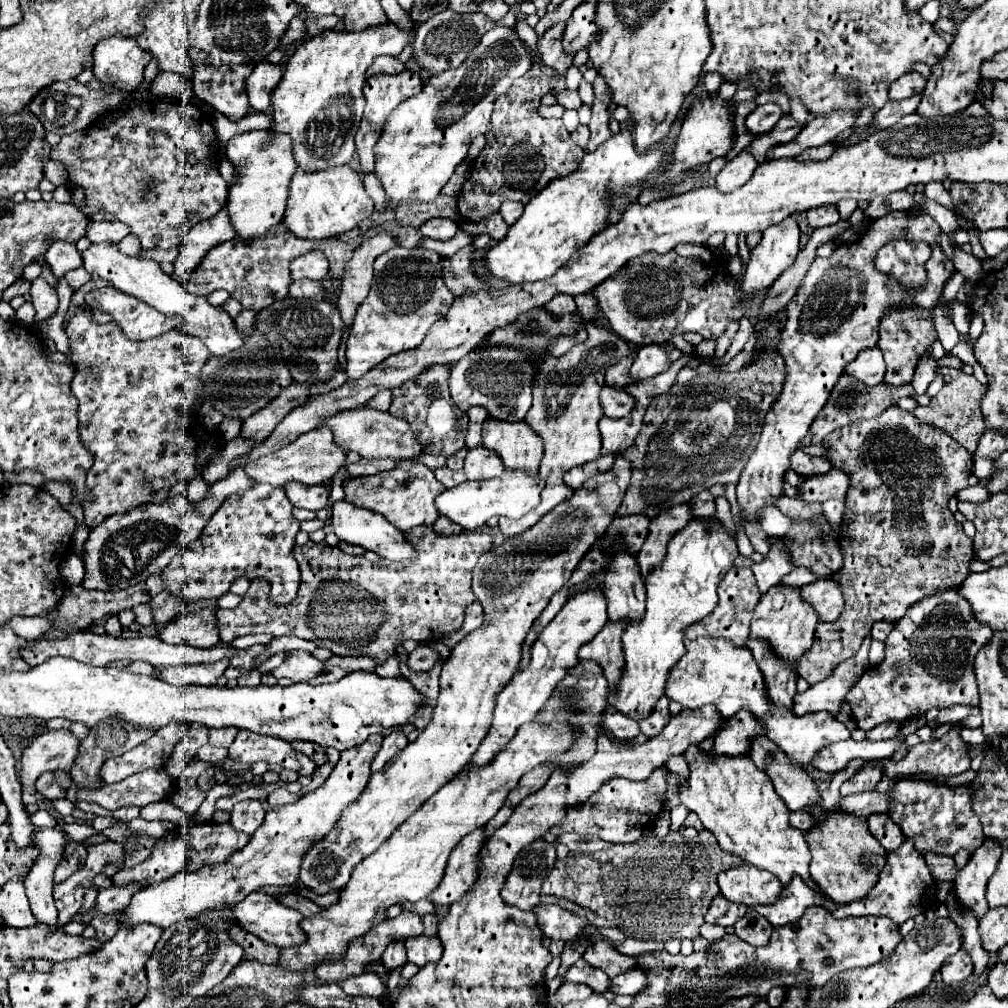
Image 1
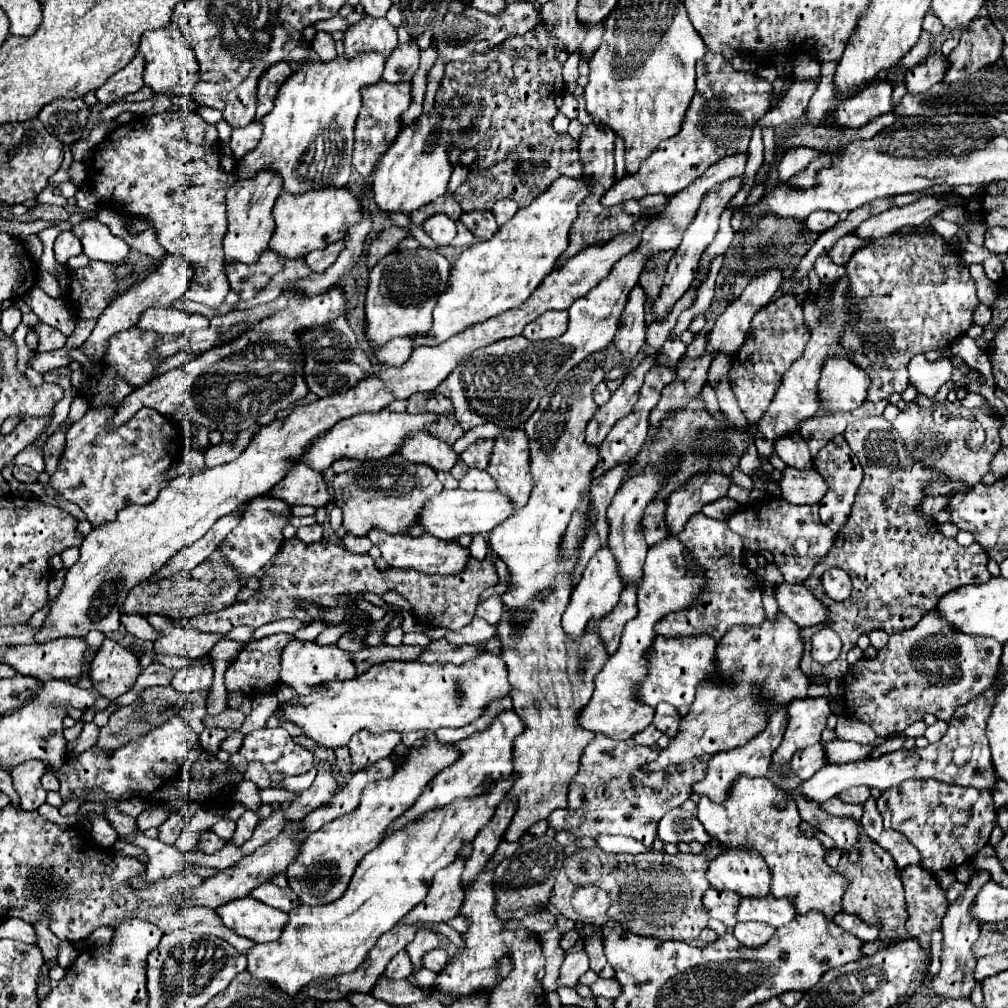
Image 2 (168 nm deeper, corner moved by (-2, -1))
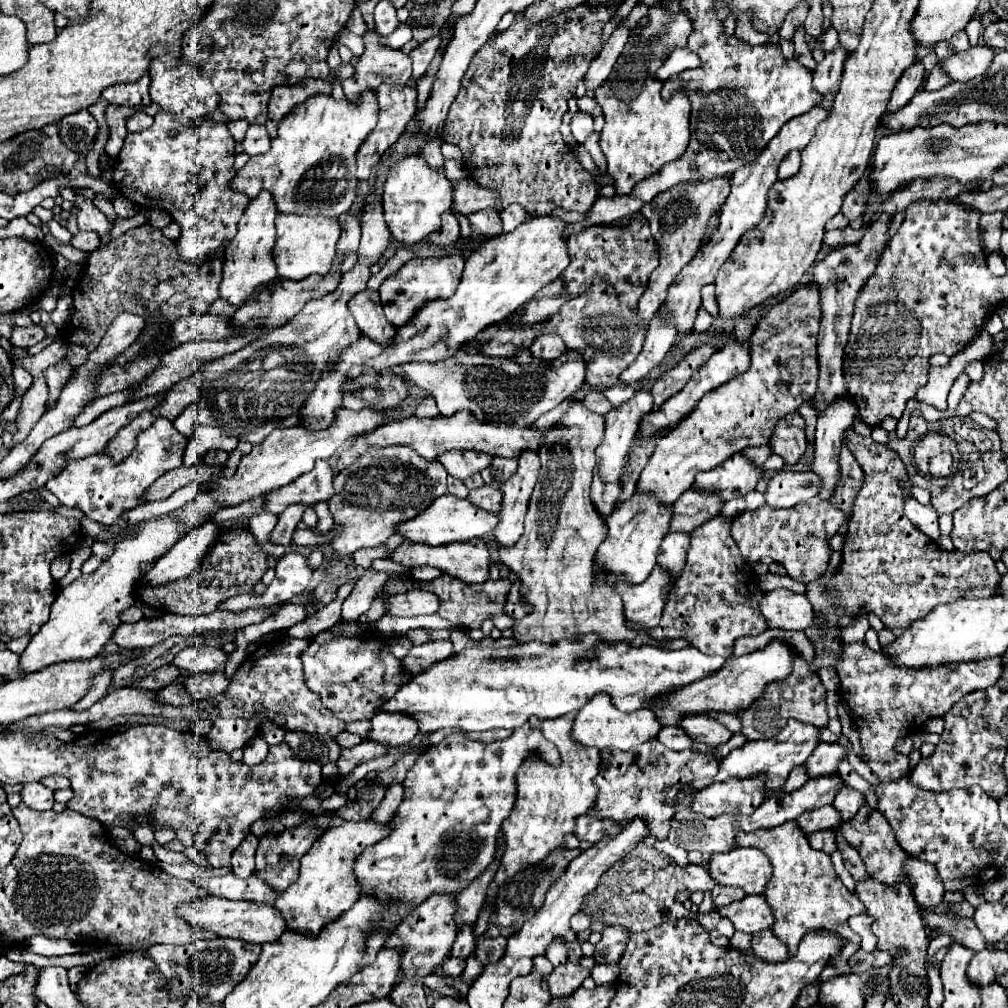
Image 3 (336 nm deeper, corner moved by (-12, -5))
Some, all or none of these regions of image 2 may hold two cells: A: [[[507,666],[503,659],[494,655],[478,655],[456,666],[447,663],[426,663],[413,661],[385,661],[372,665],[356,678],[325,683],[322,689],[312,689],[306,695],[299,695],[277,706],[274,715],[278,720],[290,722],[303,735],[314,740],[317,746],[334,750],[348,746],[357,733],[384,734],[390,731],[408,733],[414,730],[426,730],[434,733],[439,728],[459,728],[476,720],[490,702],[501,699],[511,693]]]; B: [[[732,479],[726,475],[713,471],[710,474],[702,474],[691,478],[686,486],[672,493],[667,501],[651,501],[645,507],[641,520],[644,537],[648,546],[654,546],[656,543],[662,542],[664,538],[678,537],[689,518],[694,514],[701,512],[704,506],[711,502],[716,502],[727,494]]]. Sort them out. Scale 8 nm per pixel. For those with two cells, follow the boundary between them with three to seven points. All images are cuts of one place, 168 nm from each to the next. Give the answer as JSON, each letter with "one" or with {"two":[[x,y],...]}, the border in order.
{"A":"one","B":{"two":[[665,501],[663,524],[668,536]]}}

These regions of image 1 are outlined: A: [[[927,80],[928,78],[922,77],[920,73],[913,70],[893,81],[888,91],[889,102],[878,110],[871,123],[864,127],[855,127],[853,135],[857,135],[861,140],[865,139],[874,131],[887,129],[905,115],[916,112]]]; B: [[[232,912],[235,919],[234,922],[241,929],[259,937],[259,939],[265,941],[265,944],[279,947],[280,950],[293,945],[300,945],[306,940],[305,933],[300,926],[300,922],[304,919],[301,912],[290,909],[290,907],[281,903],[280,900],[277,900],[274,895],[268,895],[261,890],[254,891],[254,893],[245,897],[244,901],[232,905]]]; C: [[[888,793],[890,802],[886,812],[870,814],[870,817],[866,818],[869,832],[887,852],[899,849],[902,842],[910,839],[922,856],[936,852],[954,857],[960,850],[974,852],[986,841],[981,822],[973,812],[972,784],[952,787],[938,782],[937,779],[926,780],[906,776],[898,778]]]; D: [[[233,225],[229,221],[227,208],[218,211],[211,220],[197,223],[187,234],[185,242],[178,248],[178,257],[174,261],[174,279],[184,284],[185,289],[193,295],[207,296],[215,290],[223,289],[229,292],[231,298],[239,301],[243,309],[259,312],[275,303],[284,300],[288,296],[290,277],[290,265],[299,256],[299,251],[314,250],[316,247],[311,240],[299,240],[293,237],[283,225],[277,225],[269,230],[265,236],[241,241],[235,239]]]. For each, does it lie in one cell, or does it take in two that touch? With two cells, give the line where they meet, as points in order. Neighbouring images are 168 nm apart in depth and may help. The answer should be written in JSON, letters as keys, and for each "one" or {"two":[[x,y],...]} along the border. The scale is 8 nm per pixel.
{"A":{"two":[[920,95],[918,93],[901,100],[889,100]]},"B":"one","C":{"two":[[886,811],[897,825],[906,838]]},"D":{"two":[[233,238],[216,244],[192,271],[185,284]]}}

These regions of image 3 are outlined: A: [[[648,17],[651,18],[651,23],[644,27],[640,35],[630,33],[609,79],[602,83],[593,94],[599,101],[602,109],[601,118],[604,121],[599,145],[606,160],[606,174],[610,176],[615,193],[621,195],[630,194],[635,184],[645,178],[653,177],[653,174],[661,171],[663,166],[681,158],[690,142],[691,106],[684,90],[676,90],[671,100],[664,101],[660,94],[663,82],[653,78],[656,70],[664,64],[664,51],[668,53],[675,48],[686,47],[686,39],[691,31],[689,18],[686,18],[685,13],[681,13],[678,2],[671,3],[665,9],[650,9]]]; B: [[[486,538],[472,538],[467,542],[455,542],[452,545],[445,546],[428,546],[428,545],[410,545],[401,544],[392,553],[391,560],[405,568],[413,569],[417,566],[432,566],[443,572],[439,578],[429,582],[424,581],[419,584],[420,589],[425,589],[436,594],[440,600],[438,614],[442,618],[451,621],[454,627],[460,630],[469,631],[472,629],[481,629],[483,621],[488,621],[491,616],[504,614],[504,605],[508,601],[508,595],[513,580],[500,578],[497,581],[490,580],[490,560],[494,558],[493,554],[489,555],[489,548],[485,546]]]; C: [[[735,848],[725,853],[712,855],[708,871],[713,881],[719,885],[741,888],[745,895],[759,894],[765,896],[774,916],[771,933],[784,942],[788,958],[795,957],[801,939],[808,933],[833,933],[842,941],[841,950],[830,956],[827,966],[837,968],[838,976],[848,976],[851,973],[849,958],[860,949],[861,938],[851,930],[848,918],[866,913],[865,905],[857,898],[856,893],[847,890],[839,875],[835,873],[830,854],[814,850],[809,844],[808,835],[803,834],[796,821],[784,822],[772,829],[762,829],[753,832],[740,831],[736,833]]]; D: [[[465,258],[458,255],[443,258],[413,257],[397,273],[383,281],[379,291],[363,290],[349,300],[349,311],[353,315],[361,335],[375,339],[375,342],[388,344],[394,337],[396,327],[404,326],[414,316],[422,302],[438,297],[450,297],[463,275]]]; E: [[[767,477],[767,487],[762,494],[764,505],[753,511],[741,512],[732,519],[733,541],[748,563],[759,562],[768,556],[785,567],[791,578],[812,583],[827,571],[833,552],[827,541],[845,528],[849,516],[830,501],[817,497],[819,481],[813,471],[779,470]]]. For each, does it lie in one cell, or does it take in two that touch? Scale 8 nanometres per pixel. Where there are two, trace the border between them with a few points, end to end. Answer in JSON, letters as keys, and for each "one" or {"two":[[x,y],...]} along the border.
{"A":"one","B":{"two":[[443,573],[458,577],[467,583],[489,580]]},"C":{"two":[[736,847],[757,848],[768,858],[771,875],[762,895]]},"D":{"two":[[378,291],[382,312],[386,319],[395,327]]},"E":{"two":[[816,497],[810,497],[790,507],[773,508],[769,505],[764,505]]}}

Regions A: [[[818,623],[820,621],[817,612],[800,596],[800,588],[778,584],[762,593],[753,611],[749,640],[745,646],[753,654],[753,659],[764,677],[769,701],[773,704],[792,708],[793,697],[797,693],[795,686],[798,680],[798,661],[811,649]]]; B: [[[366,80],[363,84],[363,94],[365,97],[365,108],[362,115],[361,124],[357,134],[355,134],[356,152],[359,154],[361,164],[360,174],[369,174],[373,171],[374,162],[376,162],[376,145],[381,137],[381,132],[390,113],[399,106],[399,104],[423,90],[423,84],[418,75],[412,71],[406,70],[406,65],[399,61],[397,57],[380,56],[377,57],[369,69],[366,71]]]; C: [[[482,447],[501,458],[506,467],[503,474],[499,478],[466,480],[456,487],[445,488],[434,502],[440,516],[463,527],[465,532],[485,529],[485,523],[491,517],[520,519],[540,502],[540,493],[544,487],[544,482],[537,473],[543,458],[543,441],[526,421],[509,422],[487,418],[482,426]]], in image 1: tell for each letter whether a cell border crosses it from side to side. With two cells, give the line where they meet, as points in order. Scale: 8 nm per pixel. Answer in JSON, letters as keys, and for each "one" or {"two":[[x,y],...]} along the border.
{"A":{"two":[[749,639],[751,637],[762,639],[775,656],[783,663],[788,663],[796,669]]},"B":{"two":[[405,71],[396,74],[371,74],[367,77]]},"C":{"two":[[506,469],[520,469],[536,473]]}}

